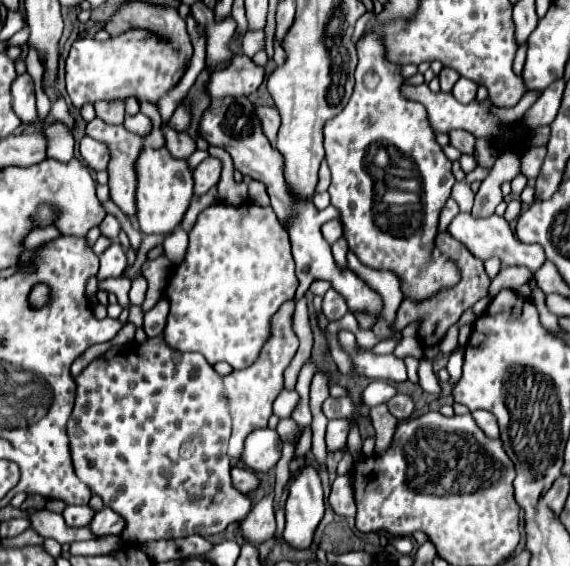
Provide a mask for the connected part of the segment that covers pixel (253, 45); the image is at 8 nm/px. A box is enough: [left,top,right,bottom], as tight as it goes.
[242,30,265,58]

